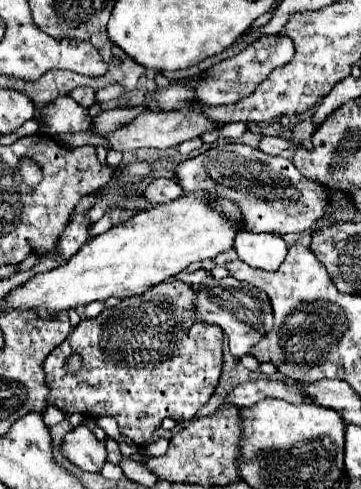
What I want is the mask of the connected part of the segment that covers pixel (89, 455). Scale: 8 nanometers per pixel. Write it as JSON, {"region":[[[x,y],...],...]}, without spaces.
{"region":[[[79,425],[65,435],[63,453],[85,471],[99,471],[99,467],[107,459],[105,443],[97,439],[85,425]]]}

